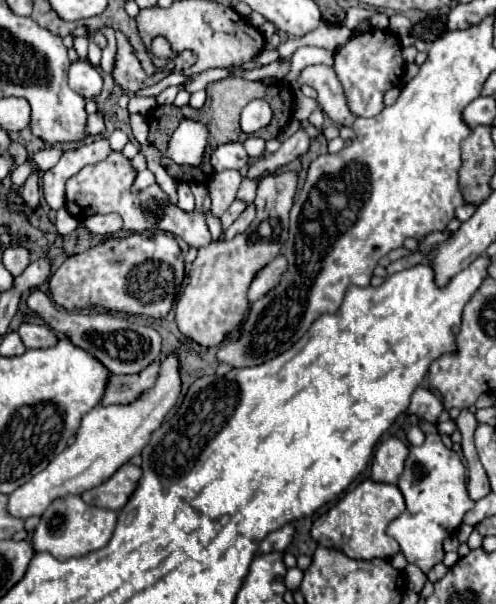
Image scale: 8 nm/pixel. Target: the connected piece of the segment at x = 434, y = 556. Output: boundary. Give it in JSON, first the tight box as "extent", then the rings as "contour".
{"extent":[387,434,475,574],"contour":[[[427,434],[421,446],[409,446],[409,450],[405,472],[397,482],[405,496],[407,510],[387,526],[387,534],[399,542],[407,562],[417,564],[421,572],[427,574],[435,564],[443,562],[443,540],[457,532],[463,516],[475,502],[465,488],[467,480],[461,458],[441,442],[439,434]]]}

